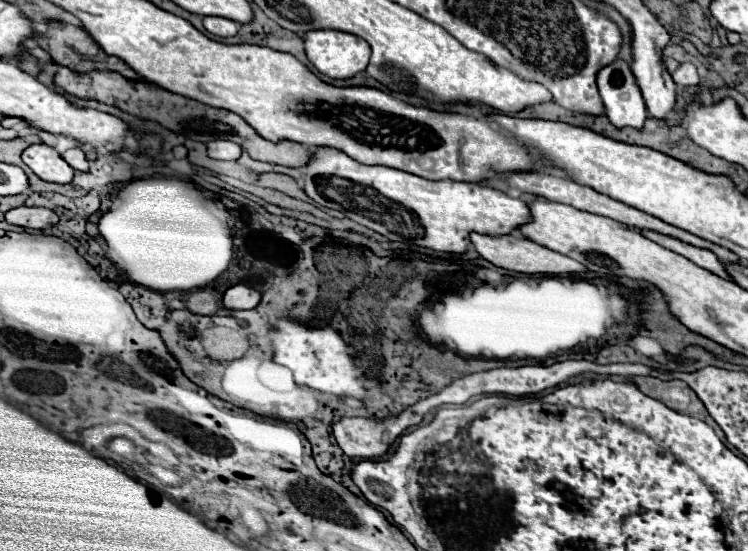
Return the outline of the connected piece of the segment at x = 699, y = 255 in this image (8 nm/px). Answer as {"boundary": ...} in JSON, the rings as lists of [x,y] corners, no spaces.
{"boundary":[[[642,230],[642,234],[644,234],[646,238],[650,238],[650,240],[654,240],[656,244],[660,244],[660,246],[672,250],[672,252],[682,254],[684,258],[692,260],[694,264],[698,264],[698,266],[702,266],[702,268],[706,268],[706,270],[710,270],[710,272],[714,272],[714,274],[730,280],[730,276],[726,274],[722,262],[718,260],[718,256],[714,256],[712,250],[698,248],[698,246],[690,246],[688,242],[682,242],[682,240],[672,238],[672,236],[660,236],[660,234],[654,232],[654,230]]]}

